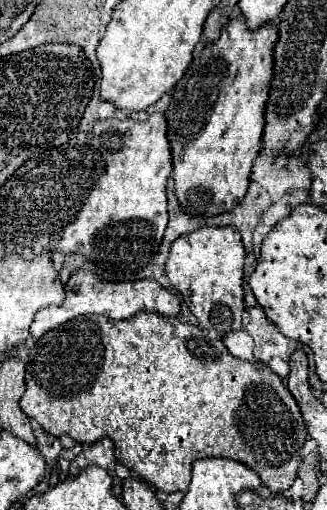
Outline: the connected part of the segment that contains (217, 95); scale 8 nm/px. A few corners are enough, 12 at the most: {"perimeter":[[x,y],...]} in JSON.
{"perimeter":[[230,18],[166,110],[188,216],[232,210],[262,148],[272,24]]}

